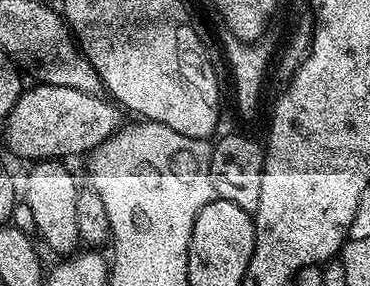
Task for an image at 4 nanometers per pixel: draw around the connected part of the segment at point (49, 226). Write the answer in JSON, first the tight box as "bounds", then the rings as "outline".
{"bounds":[23,159,82,258],"outline":[[[60,159],[36,161],[30,167],[33,169],[30,170],[29,177],[25,180],[25,192],[23,188],[23,203],[31,206],[40,243],[49,244],[50,250],[57,258],[74,255],[82,247],[75,215],[79,185],[77,185],[76,178],[73,177],[72,170],[65,164],[68,163],[62,162]]]}

